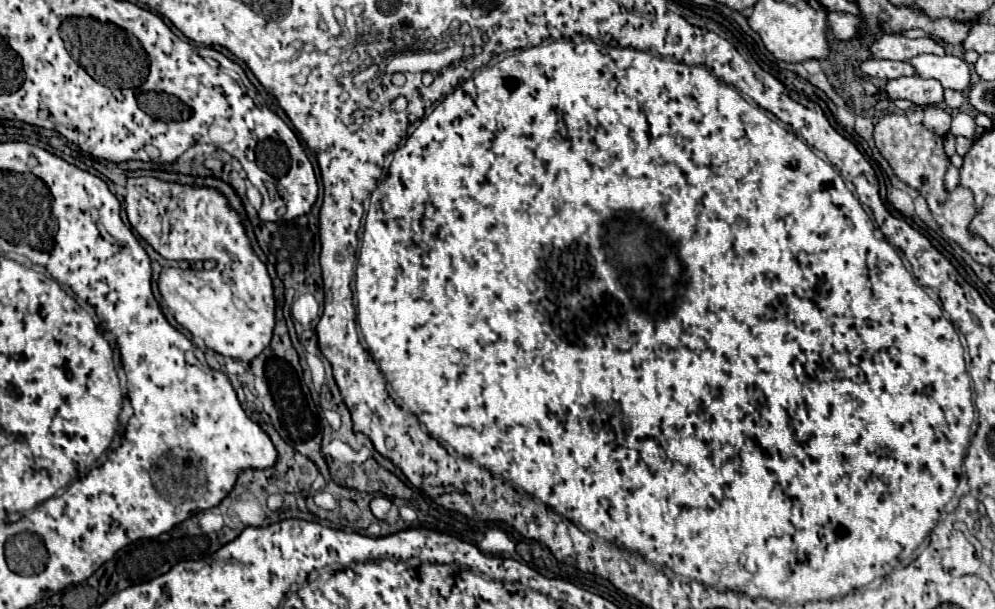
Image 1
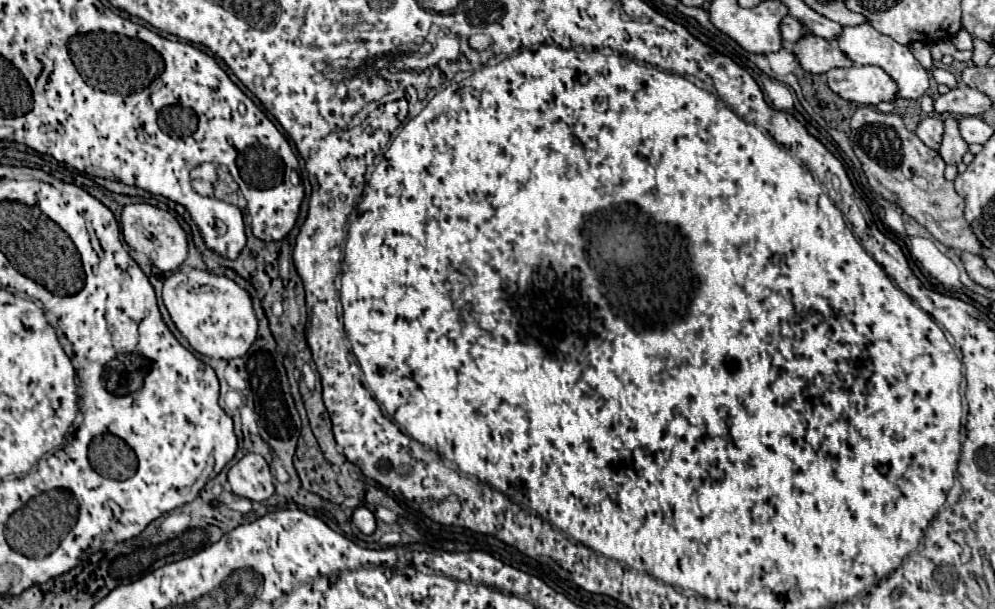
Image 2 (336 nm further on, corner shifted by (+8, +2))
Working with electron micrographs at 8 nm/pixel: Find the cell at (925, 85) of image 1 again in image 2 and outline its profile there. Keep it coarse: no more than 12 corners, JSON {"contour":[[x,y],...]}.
{"contour":[[881,67],[827,73],[843,99],[895,101],[895,81]]}

